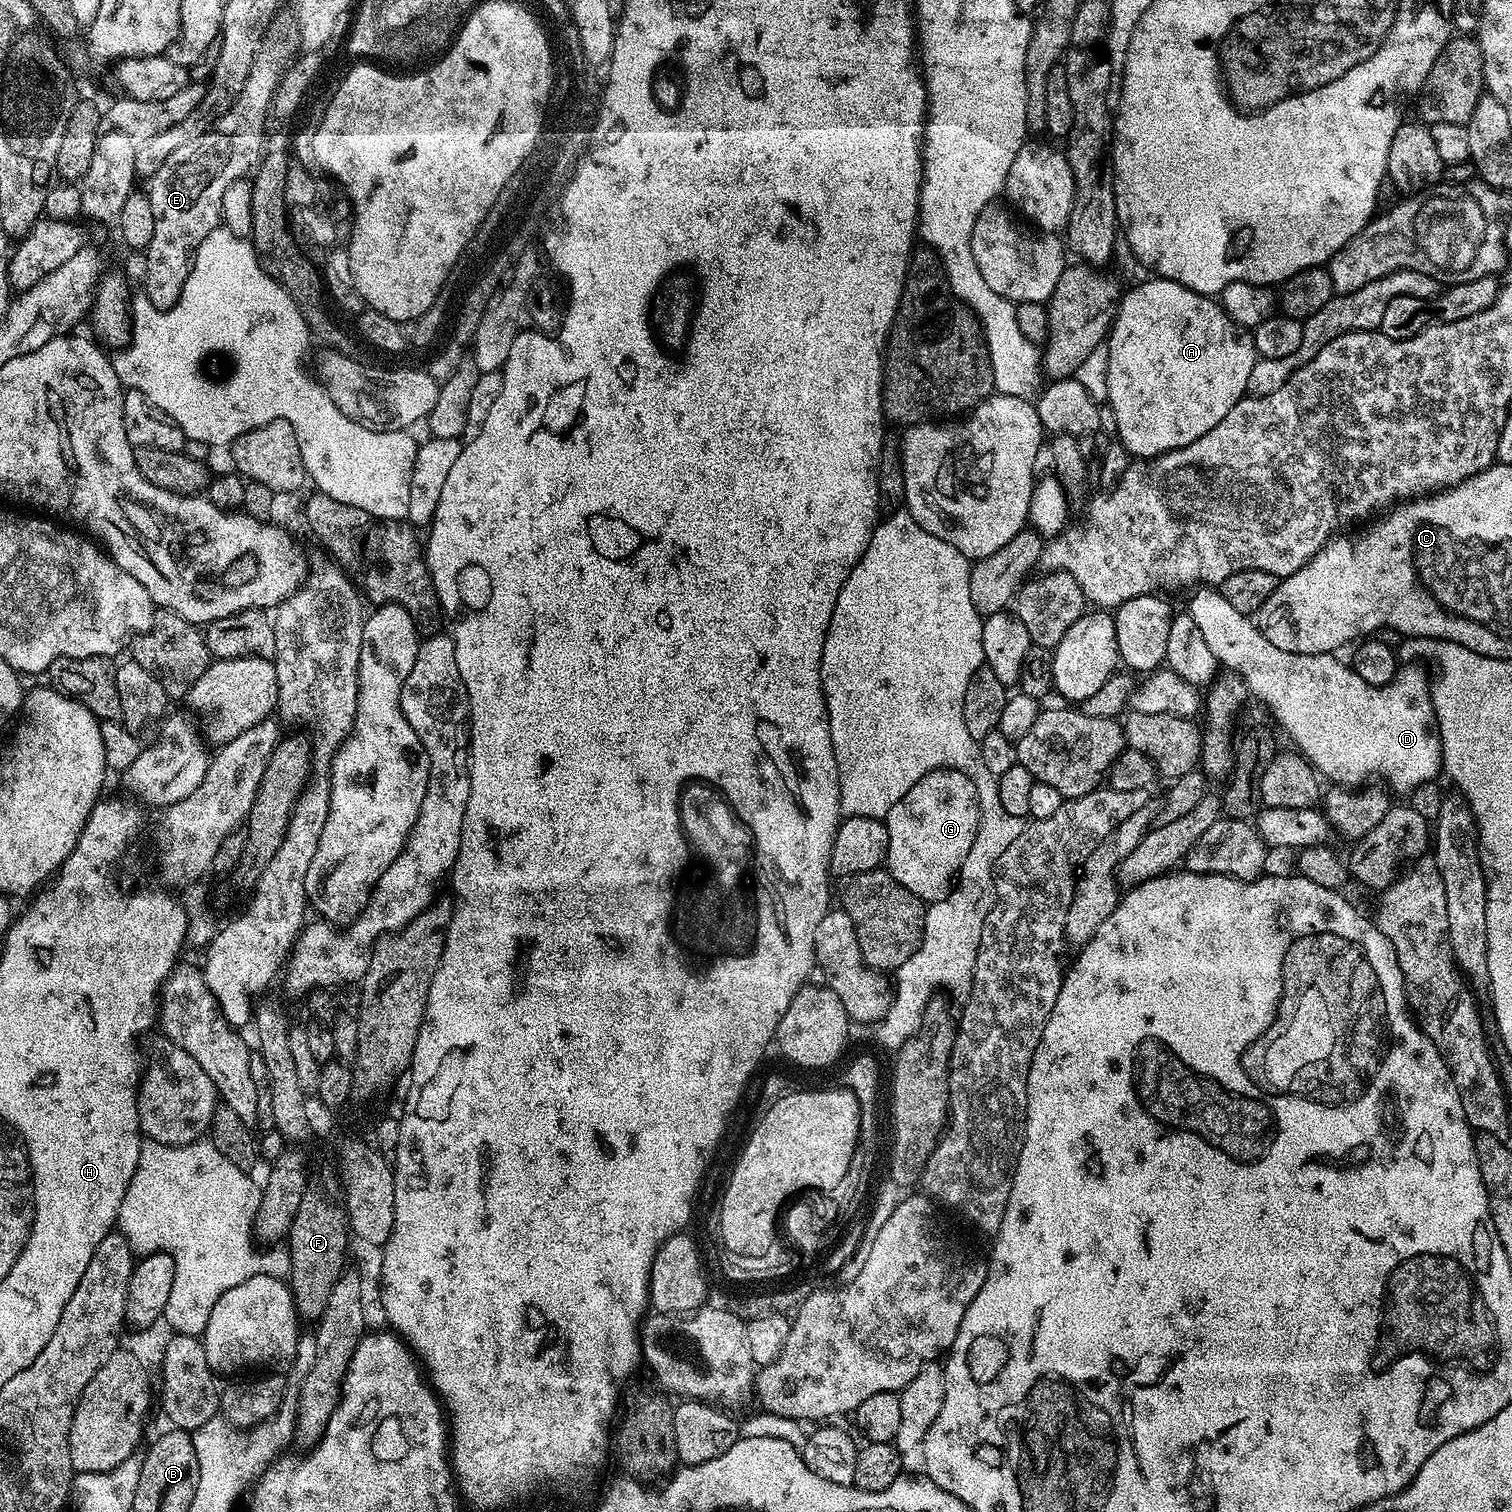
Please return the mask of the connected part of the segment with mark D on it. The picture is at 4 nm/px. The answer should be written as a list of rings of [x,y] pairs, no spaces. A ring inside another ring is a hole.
[[[1200,586],[1195,589],[1196,592],[1188,600],[1188,608],[1186,614],[1190,618],[1194,618],[1194,623],[1198,625],[1198,631],[1202,633],[1206,646],[1210,646],[1210,650],[1214,653],[1217,665],[1223,666],[1225,669],[1236,672],[1245,682],[1245,686],[1253,697],[1255,695],[1270,711],[1276,715],[1278,723],[1284,727],[1289,738],[1293,740],[1295,751],[1298,752],[1325,781],[1331,782],[1336,786],[1343,786],[1355,789],[1357,786],[1367,785],[1377,776],[1393,793],[1396,792],[1412,792],[1415,788],[1420,788],[1423,784],[1428,784],[1436,775],[1442,772],[1442,750],[1440,749],[1440,734],[1436,731],[1436,715],[1432,706],[1432,689],[1430,687],[1429,673],[1424,673],[1419,668],[1421,665],[1416,662],[1408,662],[1397,671],[1396,677],[1389,684],[1383,684],[1381,688],[1378,686],[1370,686],[1370,682],[1362,682],[1362,678],[1358,678],[1358,674],[1347,663],[1344,664],[1339,660],[1339,655],[1323,652],[1322,654],[1294,654],[1293,652],[1283,652],[1278,650],[1278,646],[1274,646],[1274,642],[1270,642],[1261,634],[1259,628],[1256,627],[1252,616],[1244,616],[1238,610],[1234,610],[1234,606],[1230,606],[1230,602],[1226,602],[1226,598],[1215,587]]]

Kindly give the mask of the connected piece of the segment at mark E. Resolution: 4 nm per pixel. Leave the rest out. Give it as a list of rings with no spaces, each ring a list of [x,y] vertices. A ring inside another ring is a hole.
[[[276,22],[267,28],[231,110],[217,118],[214,127],[194,138],[194,142],[174,150],[147,181],[146,191],[154,210],[154,238],[150,238],[146,249],[148,257],[144,260],[143,299],[155,308],[176,305],[186,278],[192,273],[195,248],[209,232],[221,227],[222,194],[226,194],[226,186],[245,179],[259,164],[266,147],[264,123],[269,123],[273,96],[286,66],[293,63],[300,47],[295,27],[284,32],[280,22]]]

